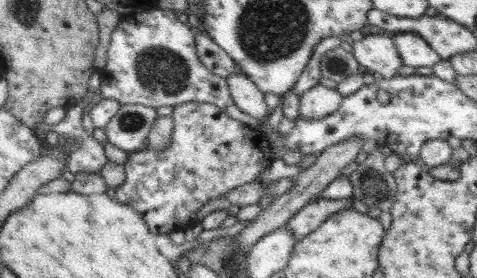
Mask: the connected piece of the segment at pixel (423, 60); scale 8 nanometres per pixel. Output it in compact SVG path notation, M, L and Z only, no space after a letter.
M398 32L393 37L397 52L403 60L403 65L409 67L433 67L439 60L439 54L417 34Z

